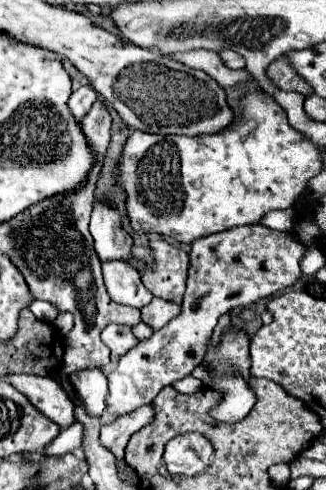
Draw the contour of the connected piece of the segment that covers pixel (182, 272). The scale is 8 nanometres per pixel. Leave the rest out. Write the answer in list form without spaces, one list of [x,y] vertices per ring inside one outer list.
[[[150,235],[150,249],[154,251],[154,259],[156,259],[154,267],[144,265],[142,261],[136,263],[146,289],[154,297],[180,303],[184,295],[184,281],[188,269],[186,251],[168,245],[158,235]]]

